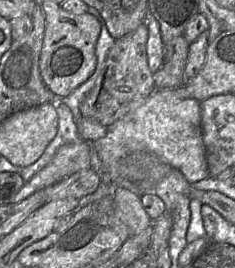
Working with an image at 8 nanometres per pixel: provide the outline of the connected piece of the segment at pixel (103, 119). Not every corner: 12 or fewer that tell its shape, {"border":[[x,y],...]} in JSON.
{"border":[[144,22],[114,41],[80,103],[109,126],[155,91]]}

